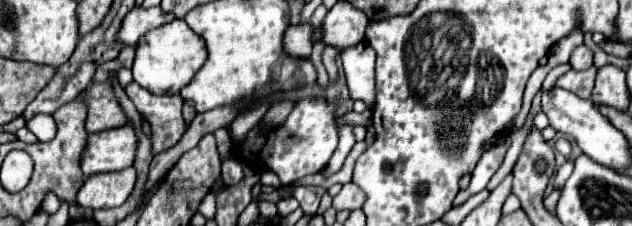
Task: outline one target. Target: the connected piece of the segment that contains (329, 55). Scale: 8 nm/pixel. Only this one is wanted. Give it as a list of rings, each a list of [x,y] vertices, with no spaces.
[[[326,46],[326,48],[322,50],[322,62],[324,62],[324,66],[326,66],[328,74],[330,74],[330,80],[336,80],[336,78],[338,78],[336,56],[338,56],[338,52],[336,52],[336,48],[332,48],[332,46]]]

